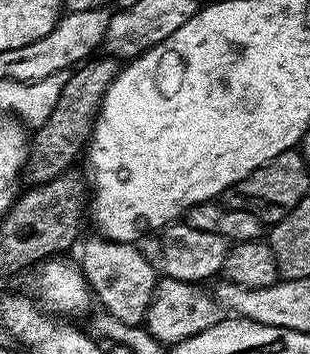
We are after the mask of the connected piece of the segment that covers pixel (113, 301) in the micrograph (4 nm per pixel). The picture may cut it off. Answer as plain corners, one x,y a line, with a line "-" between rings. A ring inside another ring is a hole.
104,237
96,238
86,238
80,244
79,266
89,284
90,292
95,296
96,302
98,299
102,303
100,306
107,312
110,320
140,324
144,320
149,302
153,300
153,291
159,282
159,271
157,275
156,269
149,264
148,257
140,251
140,246
116,243

